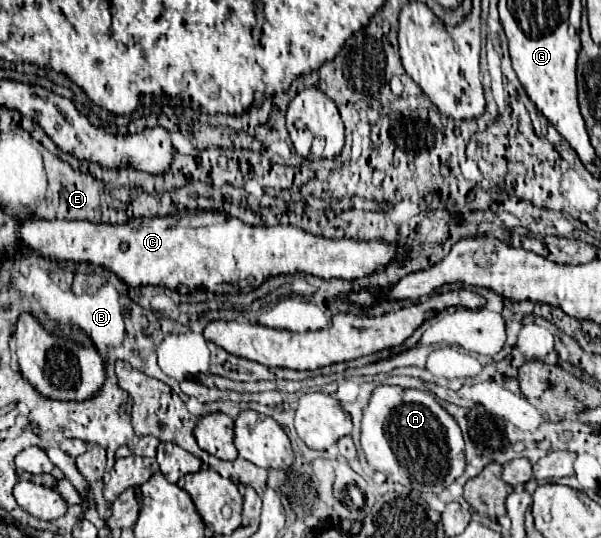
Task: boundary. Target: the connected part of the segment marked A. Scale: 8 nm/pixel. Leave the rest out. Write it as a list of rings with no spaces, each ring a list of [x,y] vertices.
[[[378,386],[370,404],[364,408],[362,418],[362,436],[360,436],[368,464],[380,472],[388,472],[394,482],[410,486],[418,492],[442,492],[456,478],[462,476],[466,468],[464,460],[464,438],[456,420],[434,400],[432,394],[422,390],[404,390],[400,386]]]

